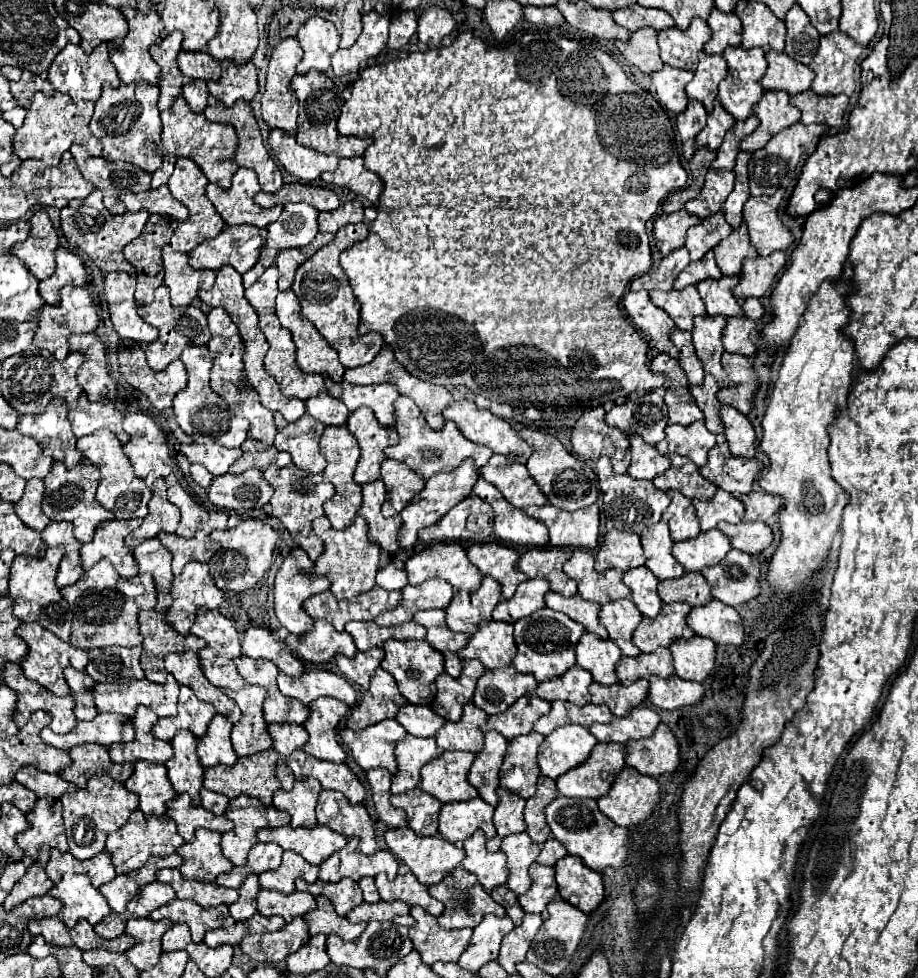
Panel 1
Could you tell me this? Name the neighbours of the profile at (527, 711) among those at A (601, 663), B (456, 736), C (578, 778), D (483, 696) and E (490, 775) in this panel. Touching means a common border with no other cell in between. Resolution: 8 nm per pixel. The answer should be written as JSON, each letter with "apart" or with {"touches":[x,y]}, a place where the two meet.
{"A":"apart","B":{"touches":[485,722]},"C":"apart","D":{"touches":[510,705]},"E":{"touches":[498,732]}}

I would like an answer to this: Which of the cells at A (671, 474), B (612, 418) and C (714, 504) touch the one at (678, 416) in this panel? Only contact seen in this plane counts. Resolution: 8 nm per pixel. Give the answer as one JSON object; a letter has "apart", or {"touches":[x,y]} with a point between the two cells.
{"A":"apart","B":{"touches":[666,408]},"C":"apart"}

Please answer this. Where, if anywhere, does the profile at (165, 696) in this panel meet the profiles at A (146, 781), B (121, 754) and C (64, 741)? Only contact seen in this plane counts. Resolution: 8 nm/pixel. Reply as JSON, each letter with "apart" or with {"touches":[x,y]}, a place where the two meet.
{"A":"apart","B":{"touches":[148,708]},"C":{"touches":[115,712]}}

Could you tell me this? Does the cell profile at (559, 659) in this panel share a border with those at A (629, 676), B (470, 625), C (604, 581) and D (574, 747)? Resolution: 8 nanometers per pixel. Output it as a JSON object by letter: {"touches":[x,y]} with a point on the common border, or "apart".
{"A":"apart","B":"apart","C":"apart","D":"apart"}

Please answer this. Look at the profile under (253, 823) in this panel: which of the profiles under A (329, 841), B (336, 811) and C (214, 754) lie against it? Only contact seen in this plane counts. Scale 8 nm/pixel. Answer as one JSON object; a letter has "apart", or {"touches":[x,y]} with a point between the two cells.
{"A":{"touches":[268,827]},"B":"apart","C":"apart"}

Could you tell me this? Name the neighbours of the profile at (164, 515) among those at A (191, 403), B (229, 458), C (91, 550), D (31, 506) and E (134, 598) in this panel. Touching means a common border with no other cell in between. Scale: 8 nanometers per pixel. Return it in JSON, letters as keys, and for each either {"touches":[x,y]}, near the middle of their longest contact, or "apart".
{"A":"apart","B":"apart","C":{"touches":[128,535]},"D":"apart","E":"apart"}

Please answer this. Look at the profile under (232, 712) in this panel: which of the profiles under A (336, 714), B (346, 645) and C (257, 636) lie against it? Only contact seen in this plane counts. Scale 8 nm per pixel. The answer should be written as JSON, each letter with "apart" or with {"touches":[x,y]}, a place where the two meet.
{"A":"apart","B":"apart","C":"apart"}

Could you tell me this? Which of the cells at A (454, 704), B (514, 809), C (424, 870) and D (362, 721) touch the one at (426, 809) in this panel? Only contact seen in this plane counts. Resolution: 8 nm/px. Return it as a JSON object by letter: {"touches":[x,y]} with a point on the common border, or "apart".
{"A":"apart","B":"apart","C":{"touches":[419,834]},"D":"apart"}

